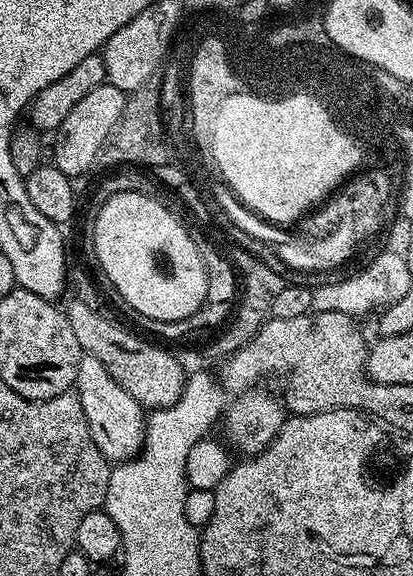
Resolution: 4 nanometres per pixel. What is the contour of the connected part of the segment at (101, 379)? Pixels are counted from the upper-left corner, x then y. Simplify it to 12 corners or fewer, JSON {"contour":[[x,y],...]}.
{"contour":[[83,354],[74,383],[96,450],[132,460],[146,441],[141,404]]}

